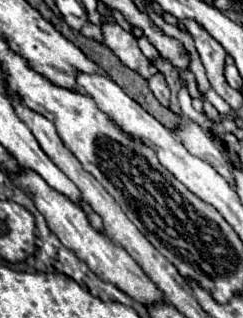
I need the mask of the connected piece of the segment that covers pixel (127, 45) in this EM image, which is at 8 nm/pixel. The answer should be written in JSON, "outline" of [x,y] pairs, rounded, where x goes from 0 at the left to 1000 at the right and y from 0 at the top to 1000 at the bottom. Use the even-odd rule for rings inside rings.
{"outline":[[[432,72],[424,116],[432,116],[432,142],[506,192],[506,204],[564,223],[588,248],[621,248],[646,230],[646,211],[572,160],[564,123],[539,104],[523,104],[506,85],[473,72],[465,79]]]}

